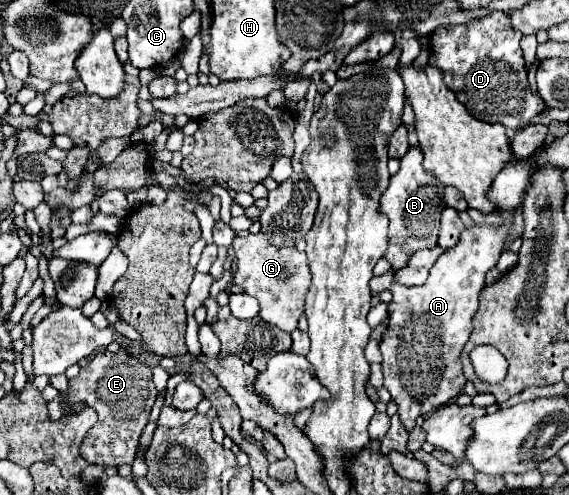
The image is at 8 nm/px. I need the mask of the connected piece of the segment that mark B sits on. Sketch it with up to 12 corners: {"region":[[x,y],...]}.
{"region":[[420,146],[380,198],[390,220],[384,258],[404,268],[436,246],[444,184],[422,166]]}

